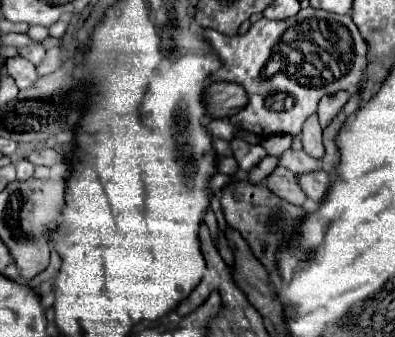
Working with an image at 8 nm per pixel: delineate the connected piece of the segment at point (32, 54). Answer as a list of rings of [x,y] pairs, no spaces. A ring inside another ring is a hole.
[[[31,44],[31,46],[21,46],[21,48],[17,48],[17,52],[23,56],[23,58],[27,58],[27,60],[31,60],[33,64],[39,64],[41,60],[43,60],[43,56],[45,56],[45,48],[41,46],[41,44]]]

